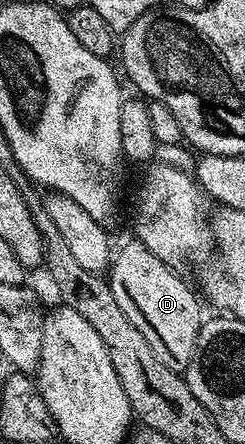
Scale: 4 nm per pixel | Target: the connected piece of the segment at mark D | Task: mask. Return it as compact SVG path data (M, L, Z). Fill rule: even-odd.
M129 239L111 258L106 280L113 289L115 302L122 307L123 314L138 327L138 332L150 343L154 355L177 371L188 368L198 343L198 331L202 324L200 317L201 298L192 294L192 289L154 251L150 251L135 239Z

